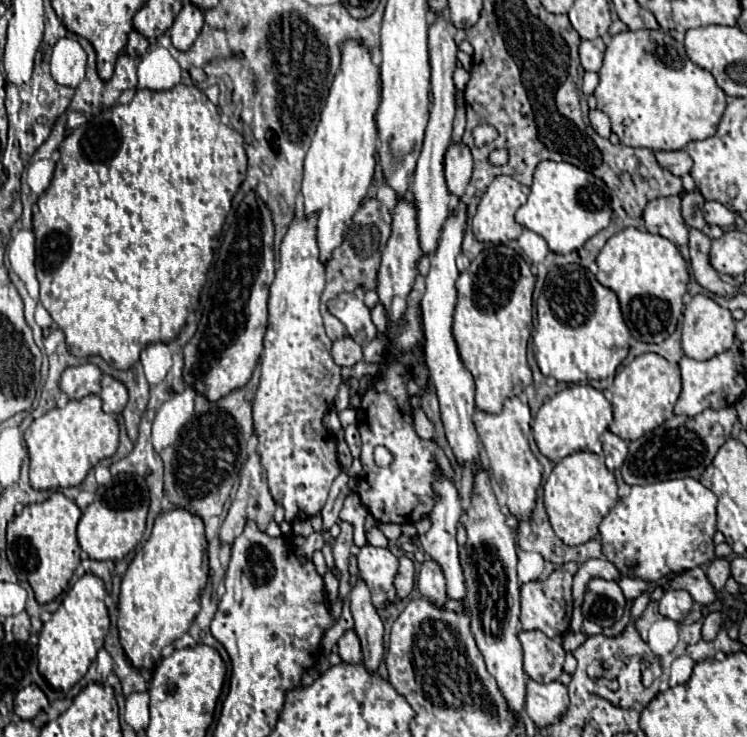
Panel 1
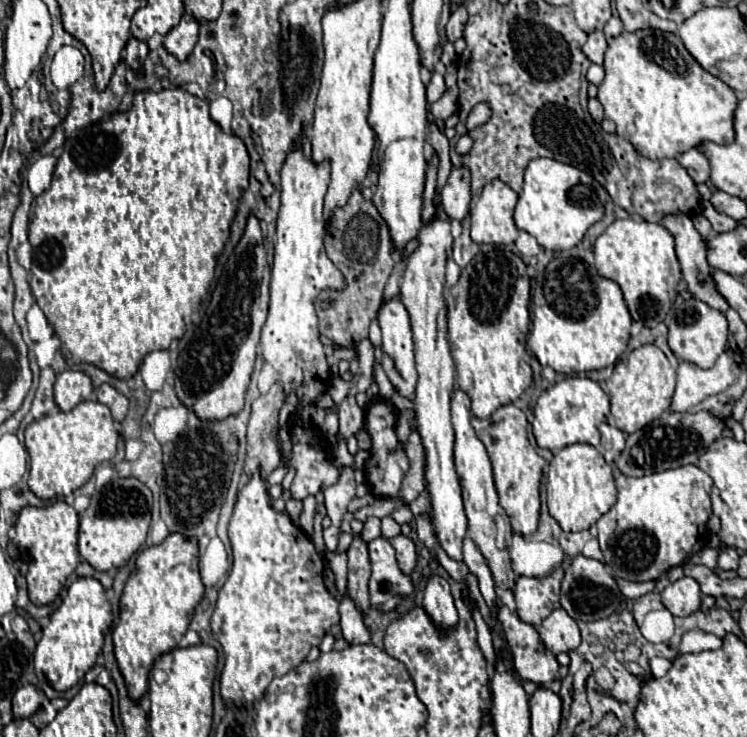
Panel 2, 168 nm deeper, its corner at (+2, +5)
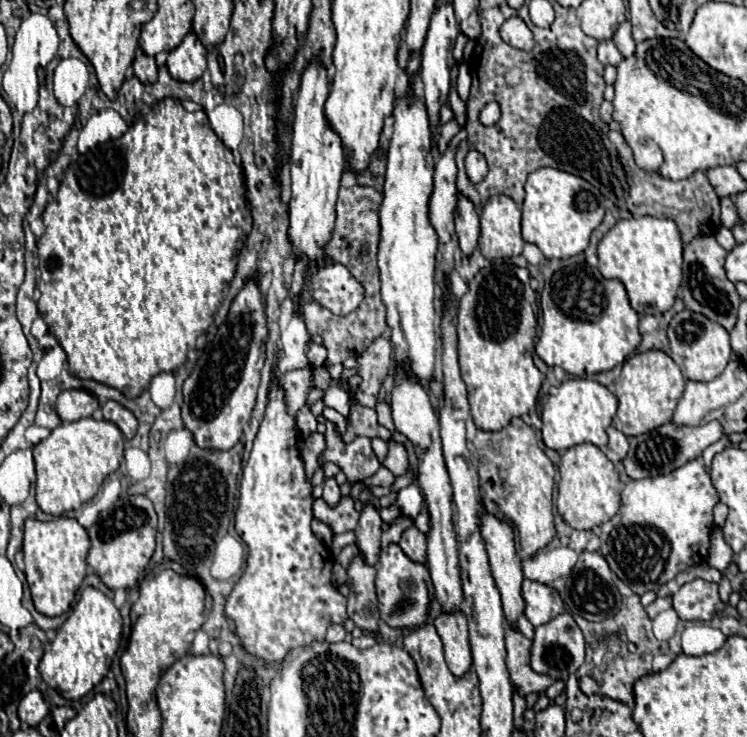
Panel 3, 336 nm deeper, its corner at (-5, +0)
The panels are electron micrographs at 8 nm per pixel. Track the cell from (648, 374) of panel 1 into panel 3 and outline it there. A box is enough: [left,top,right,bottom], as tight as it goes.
[614,351,686,435]

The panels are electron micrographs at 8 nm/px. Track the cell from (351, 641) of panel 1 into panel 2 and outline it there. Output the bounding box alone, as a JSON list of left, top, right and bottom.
[339,594,369,646]

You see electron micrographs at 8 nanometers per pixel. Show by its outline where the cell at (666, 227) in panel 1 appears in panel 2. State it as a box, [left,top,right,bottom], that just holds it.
[663,212,729,312]

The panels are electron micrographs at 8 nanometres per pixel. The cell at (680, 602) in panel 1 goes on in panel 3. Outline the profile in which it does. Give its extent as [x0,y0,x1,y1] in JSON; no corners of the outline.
[672,579,726,621]

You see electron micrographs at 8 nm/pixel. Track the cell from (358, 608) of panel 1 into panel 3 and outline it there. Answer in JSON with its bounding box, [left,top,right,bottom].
[354,501,382,565]

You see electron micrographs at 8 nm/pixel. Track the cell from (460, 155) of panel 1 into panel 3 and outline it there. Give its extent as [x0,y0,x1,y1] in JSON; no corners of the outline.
[456,197,480,257]

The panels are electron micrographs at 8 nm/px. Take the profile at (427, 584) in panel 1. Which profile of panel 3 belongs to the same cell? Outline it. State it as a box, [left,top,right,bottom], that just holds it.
[436,611,472,677]

